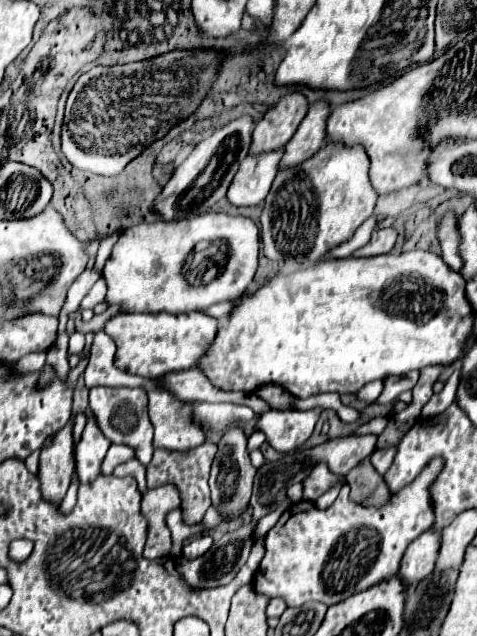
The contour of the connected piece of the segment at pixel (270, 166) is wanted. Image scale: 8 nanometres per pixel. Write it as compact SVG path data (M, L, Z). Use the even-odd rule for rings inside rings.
M283 149L259 155L249 153L239 165L239 171L227 191L227 199L239 207L259 205L267 197L267 191L271 189L281 157Z

